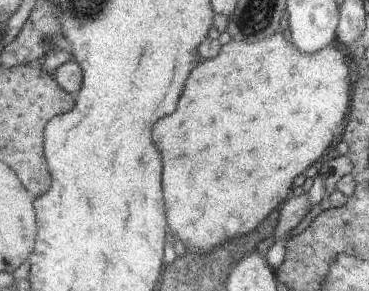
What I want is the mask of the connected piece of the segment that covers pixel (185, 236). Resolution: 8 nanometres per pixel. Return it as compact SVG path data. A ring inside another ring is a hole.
M275 33L267 40L261 42L239 42L231 39L222 46L221 54L217 58L199 60L197 70L189 76L189 82L185 86L185 94L181 98L181 106L175 114L165 116L161 122L157 122L153 130L153 138L157 146L161 146L161 152L165 154L165 174L163 174L163 186L165 186L165 198L167 198L167 210L169 210L169 226L173 234L177 234L185 246L197 250L197 252L211 252L219 250L227 242L237 237L244 237L252 233L262 223L267 214L277 208L287 192L291 190L291 180L301 174L311 164L317 164L321 158L325 158L329 152L333 152L333 144L342 132L344 121L349 110L349 80L351 71L349 62L339 48L325 46L313 54L299 52L283 34Z

